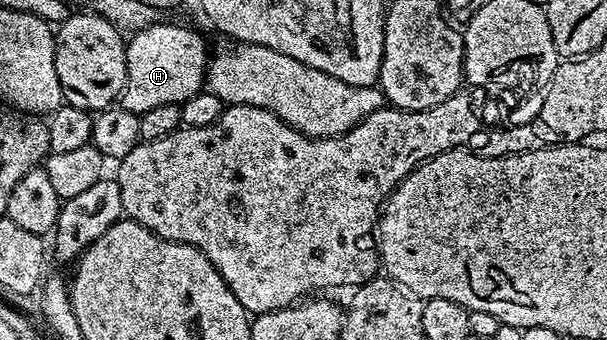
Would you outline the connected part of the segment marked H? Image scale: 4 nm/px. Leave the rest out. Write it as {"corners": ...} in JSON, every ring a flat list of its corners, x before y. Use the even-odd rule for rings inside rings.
{"corners":[[148,24,126,42,127,83,121,93,122,108,140,114,162,105,179,105,197,95,205,85,207,45,183,25]]}

